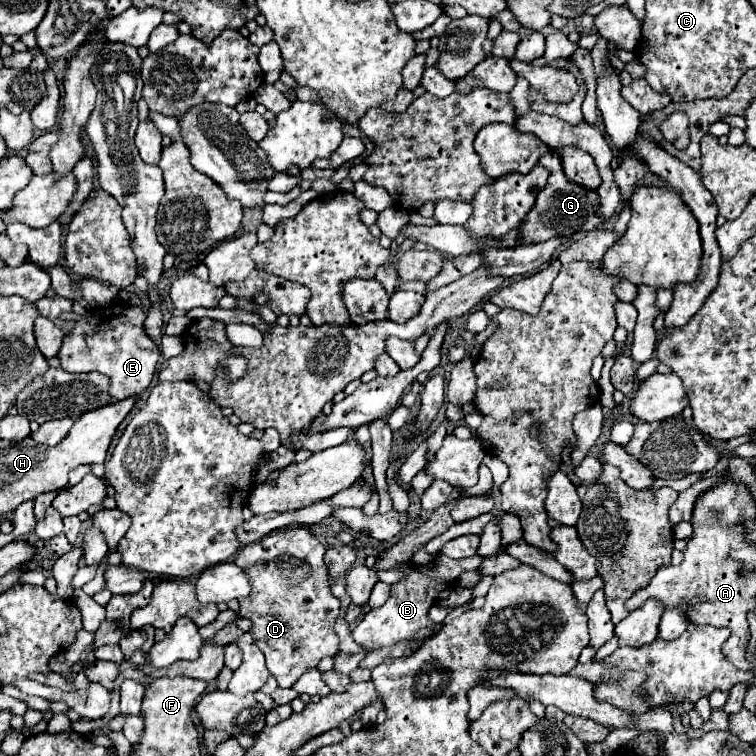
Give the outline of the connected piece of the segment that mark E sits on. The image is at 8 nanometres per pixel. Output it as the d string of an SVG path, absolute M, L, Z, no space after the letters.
M115 301L113 305L103 309L93 309L83 321L75 323L71 335L63 339L63 347L57 355L61 369L69 373L99 371L103 375L109 375L109 393L115 399L127 399L145 391L153 379L155 365L159 361L159 349L145 335L143 321L145 313L139 307L123 305L121 301Z

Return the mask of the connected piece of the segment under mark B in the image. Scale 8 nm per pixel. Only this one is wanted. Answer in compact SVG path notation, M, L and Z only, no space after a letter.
M437 553L437 557L425 565L415 565L413 561L397 563L393 569L401 571L401 579L391 585L391 595L385 605L371 609L365 613L361 623L353 629L353 639L363 645L367 651L379 649L379 647L389 647L397 643L415 643L417 631L429 627L433 629L433 635L437 633L437 625L429 619L429 609L437 603L439 595L459 579L461 573L473 571L481 567L481 557L465 557L465 559L451 559L447 555Z

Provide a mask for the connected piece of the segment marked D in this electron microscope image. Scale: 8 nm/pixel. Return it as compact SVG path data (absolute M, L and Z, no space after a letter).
M283 527L273 531L271 535L263 537L257 543L245 545L237 557L235 563L247 571L251 581L251 593L245 599L239 599L241 603L241 617L247 617L253 621L251 635L257 643L257 647L263 651L269 673L277 679L279 687L293 687L293 683L307 671L313 669L323 657L335 655L339 649L339 639L333 631L333 623L339 615L339 599L329 589L329 571L325 567L323 555L325 545L315 539L315 535L305 527Z

